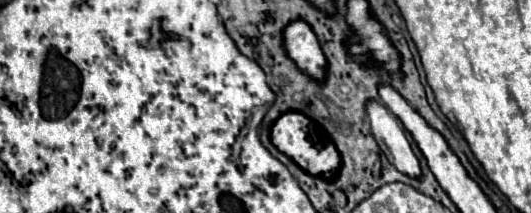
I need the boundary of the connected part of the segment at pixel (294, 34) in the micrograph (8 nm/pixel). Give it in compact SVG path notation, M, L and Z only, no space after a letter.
M295 19L285 27L283 45L289 59L311 79L325 81L327 75L327 57L321 51L317 35L311 25Z

